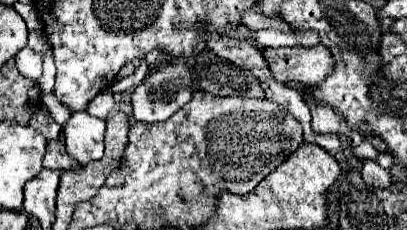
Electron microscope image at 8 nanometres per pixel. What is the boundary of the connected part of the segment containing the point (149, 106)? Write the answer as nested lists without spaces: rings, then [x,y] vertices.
[[[171,59],[167,65],[163,65],[157,71],[153,71],[133,91],[131,101],[133,101],[135,119],[143,121],[143,123],[163,123],[163,121],[167,121],[173,113],[177,113],[191,99],[191,87],[193,87],[191,71],[179,59]]]

